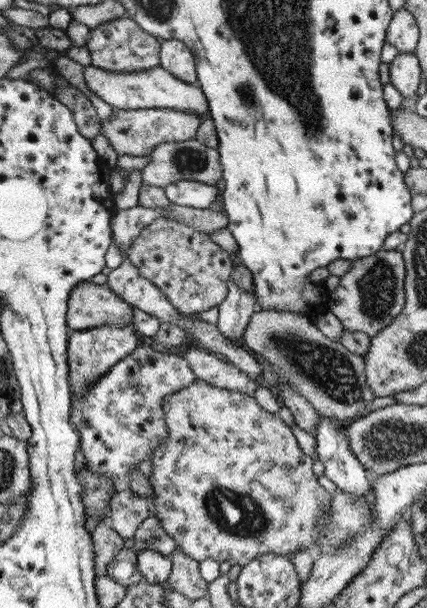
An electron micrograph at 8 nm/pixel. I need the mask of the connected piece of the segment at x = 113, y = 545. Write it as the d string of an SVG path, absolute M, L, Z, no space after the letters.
M102 517L91 528L95 552L95 578L107 574L107 564L124 548L124 538L111 527L111 518Z

